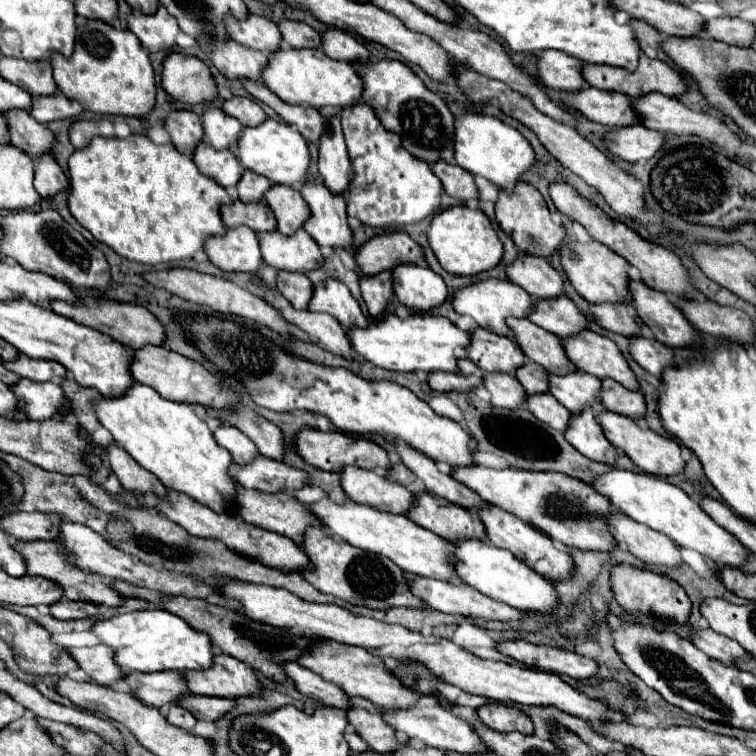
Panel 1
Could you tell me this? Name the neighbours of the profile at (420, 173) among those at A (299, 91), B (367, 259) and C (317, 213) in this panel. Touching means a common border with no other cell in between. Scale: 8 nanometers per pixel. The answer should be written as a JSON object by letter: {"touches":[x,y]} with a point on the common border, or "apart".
{"A":{"touches":[351,104]},"B":{"touches":[394,228]},"C":{"touches":[345,206]}}

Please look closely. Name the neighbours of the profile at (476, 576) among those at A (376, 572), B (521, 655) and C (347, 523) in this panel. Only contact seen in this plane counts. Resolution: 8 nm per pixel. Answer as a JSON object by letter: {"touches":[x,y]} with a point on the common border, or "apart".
{"A":"apart","B":"apart","C":{"touches":[454,565]}}

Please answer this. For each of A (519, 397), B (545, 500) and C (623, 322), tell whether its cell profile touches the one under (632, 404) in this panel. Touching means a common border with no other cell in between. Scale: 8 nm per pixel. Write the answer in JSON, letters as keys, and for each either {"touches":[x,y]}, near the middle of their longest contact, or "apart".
{"A":"apart","B":"apart","C":"apart"}

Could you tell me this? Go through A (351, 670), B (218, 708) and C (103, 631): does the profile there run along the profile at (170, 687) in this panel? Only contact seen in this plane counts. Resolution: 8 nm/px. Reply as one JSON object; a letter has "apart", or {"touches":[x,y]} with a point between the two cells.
{"A":"apart","B":{"touches":[181,695]},"C":{"touches":[152,671]}}

